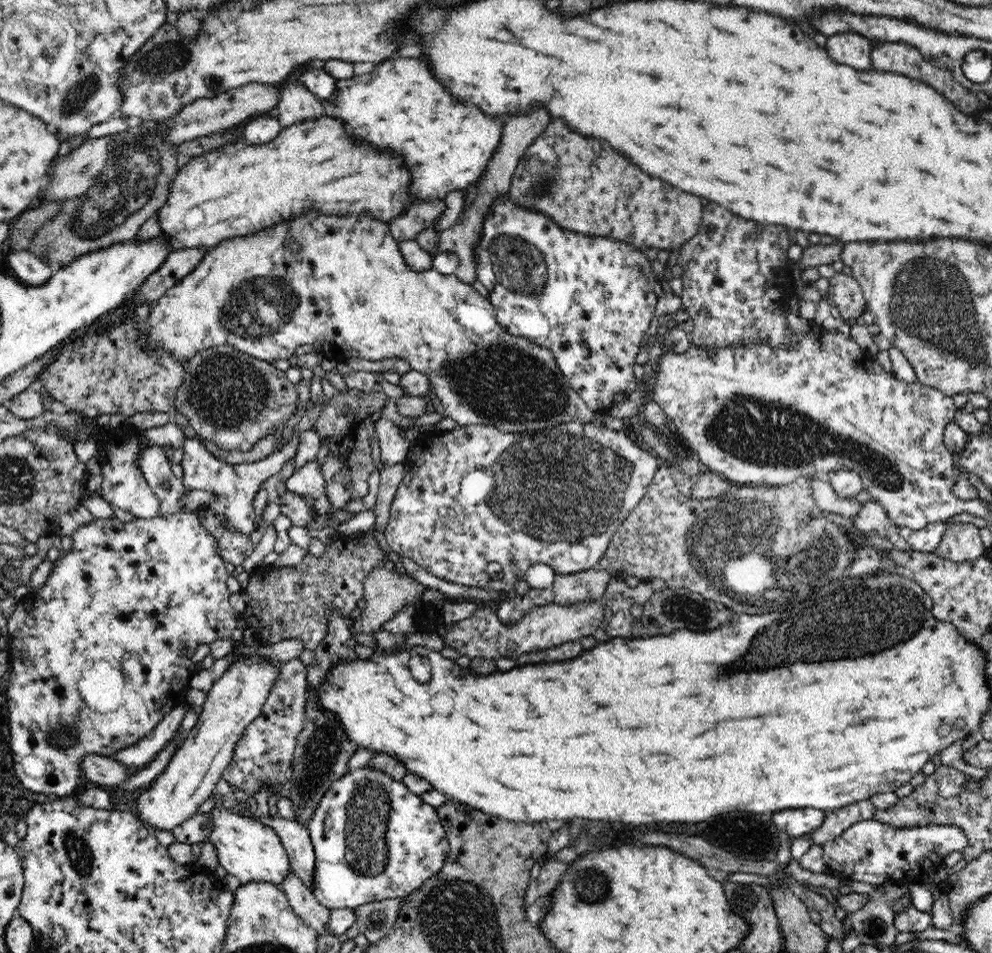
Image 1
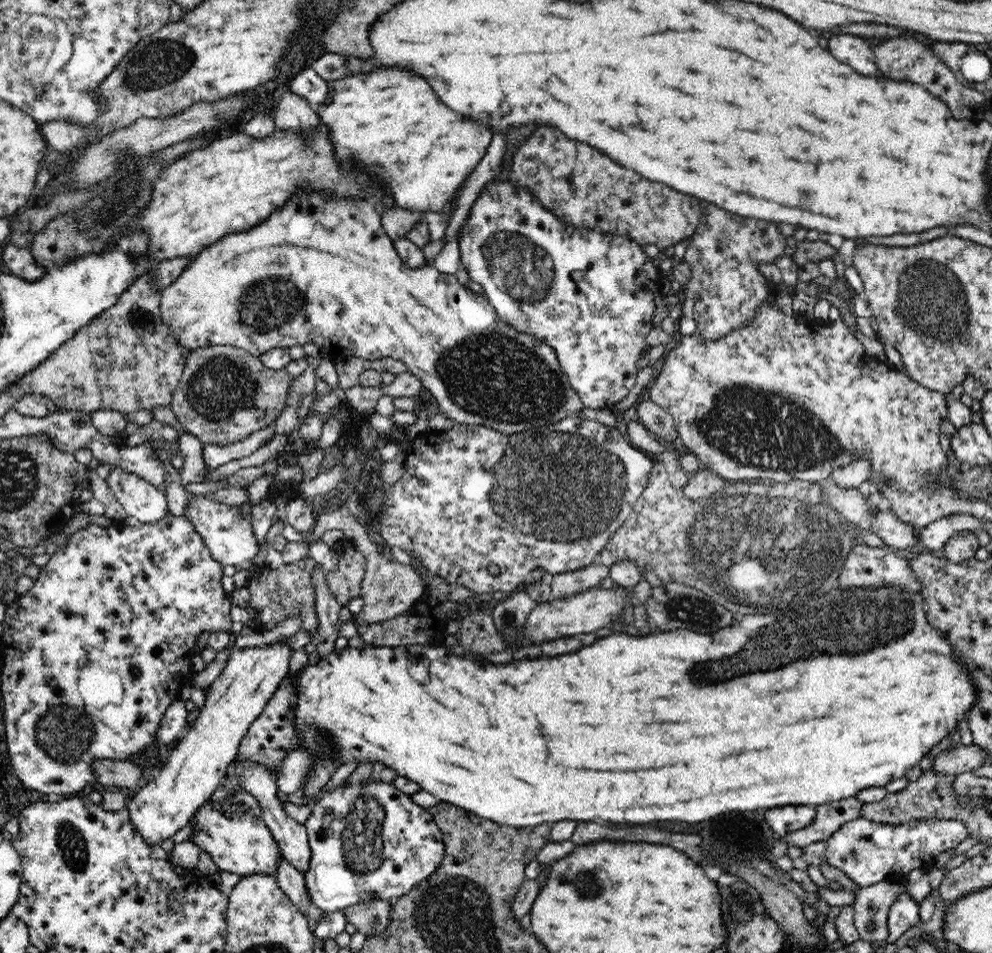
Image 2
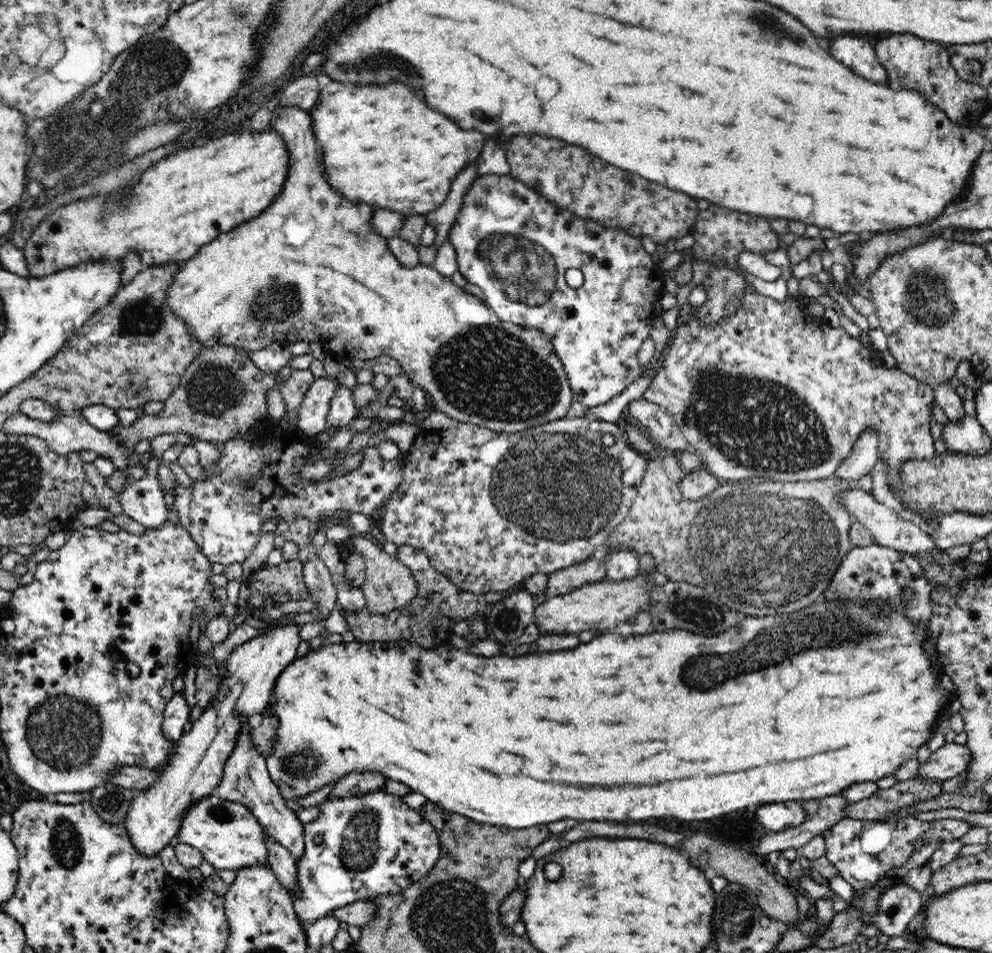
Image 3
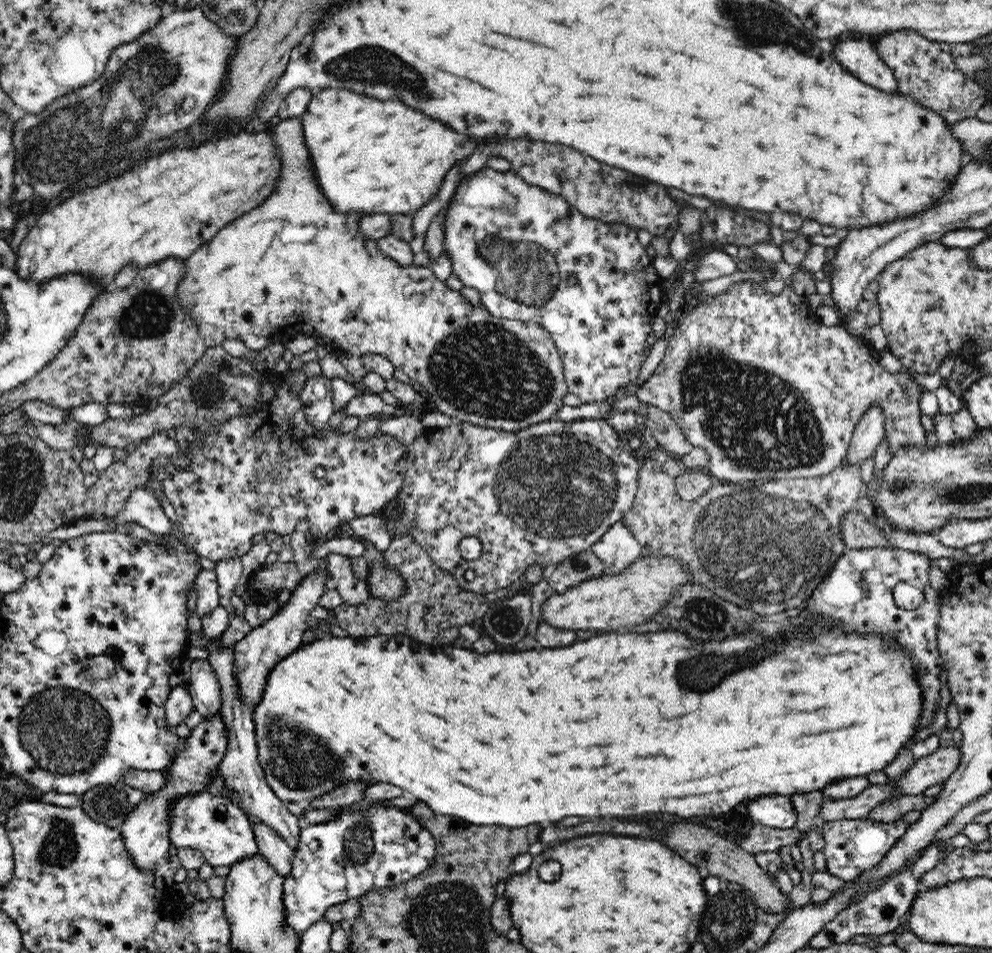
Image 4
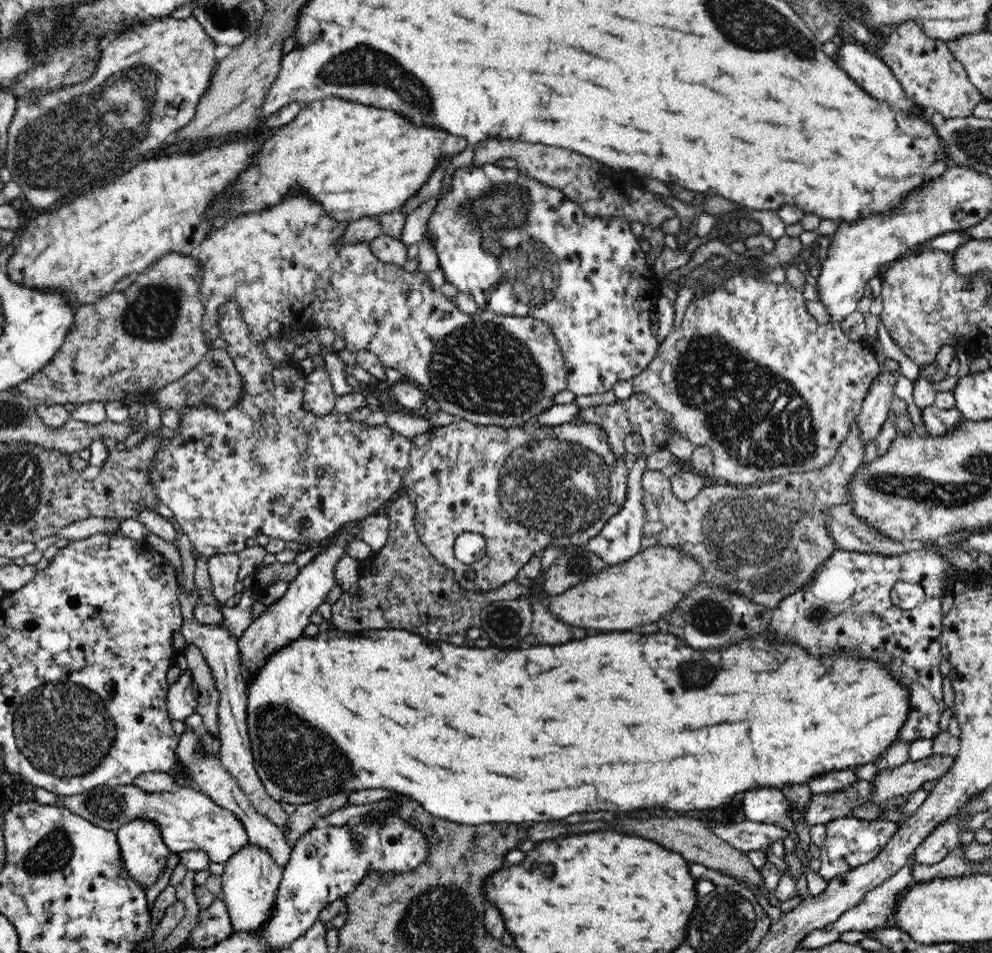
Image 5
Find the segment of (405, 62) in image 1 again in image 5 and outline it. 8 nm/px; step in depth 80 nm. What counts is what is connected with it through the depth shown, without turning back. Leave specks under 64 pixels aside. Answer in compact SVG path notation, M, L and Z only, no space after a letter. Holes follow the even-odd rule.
M326 96L309 101L298 111L298 114L283 127L265 134L260 158L248 172L236 180L232 188L232 198L222 196L212 210L208 219L212 221L212 230L218 230L232 218L244 212L260 212L264 208L276 206L288 194L305 192L319 204L323 204L326 213L338 221L355 221L364 217L398 210L432 174L438 156L458 154L468 146L462 136L452 136L438 128L414 126L406 122L400 114L390 110L378 110L350 97Z

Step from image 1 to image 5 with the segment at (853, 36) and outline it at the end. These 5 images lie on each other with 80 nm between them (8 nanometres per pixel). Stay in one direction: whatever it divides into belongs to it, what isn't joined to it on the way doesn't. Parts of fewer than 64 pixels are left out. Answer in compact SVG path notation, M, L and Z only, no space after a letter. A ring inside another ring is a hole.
M845 43L840 48L831 49L832 56L840 68L856 81L864 84L868 92L876 92L880 100L888 100L900 111L913 111L916 106L906 97L906 92L893 70L882 64L878 57L870 54L862 43Z

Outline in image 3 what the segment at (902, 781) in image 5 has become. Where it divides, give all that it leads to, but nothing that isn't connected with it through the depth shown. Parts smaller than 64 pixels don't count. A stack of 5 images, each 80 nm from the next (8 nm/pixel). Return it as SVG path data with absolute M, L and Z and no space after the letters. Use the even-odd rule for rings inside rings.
M946 743L926 762L919 764L918 778L936 781L949 780L966 772L970 762L972 762L972 753L968 747Z

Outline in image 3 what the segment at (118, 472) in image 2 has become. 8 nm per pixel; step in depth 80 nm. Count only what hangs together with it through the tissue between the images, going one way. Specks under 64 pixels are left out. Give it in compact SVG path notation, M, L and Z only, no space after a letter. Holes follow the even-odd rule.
M186 433L160 434L151 439L150 457L145 462L146 470L144 474L134 474L130 476L130 484L118 494L118 500L121 504L123 513L136 520L146 528L156 528L168 520L168 510L164 503L164 495L160 489L160 482L157 478L157 469L162 459L162 454L170 448L176 441L181 442L183 446L192 444L192 436Z

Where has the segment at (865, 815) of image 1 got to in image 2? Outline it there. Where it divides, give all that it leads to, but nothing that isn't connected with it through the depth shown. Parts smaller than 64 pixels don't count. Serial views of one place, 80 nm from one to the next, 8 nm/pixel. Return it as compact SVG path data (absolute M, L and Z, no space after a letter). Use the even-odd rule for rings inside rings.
M855 797L821 804L815 807L816 816L808 826L786 833L783 841L787 847L806 847L816 841L825 841L846 821L857 819L862 805Z

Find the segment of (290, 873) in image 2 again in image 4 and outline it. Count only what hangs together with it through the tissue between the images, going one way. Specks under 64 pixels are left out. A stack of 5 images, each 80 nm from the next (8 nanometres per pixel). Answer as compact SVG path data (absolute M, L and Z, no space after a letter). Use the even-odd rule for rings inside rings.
M248 815L256 845L260 850L259 855L264 856L264 859L274 867L274 870L285 879L292 870L294 850L286 841L282 840L280 835L276 834L272 827L256 817Z

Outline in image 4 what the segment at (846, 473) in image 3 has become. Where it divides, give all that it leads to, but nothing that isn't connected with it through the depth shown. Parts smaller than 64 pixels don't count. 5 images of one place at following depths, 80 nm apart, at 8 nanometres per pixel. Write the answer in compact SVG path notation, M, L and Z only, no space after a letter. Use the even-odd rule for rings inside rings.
M872 407L856 425L847 450L846 461L853 465L875 456L876 447L885 438L884 413Z

